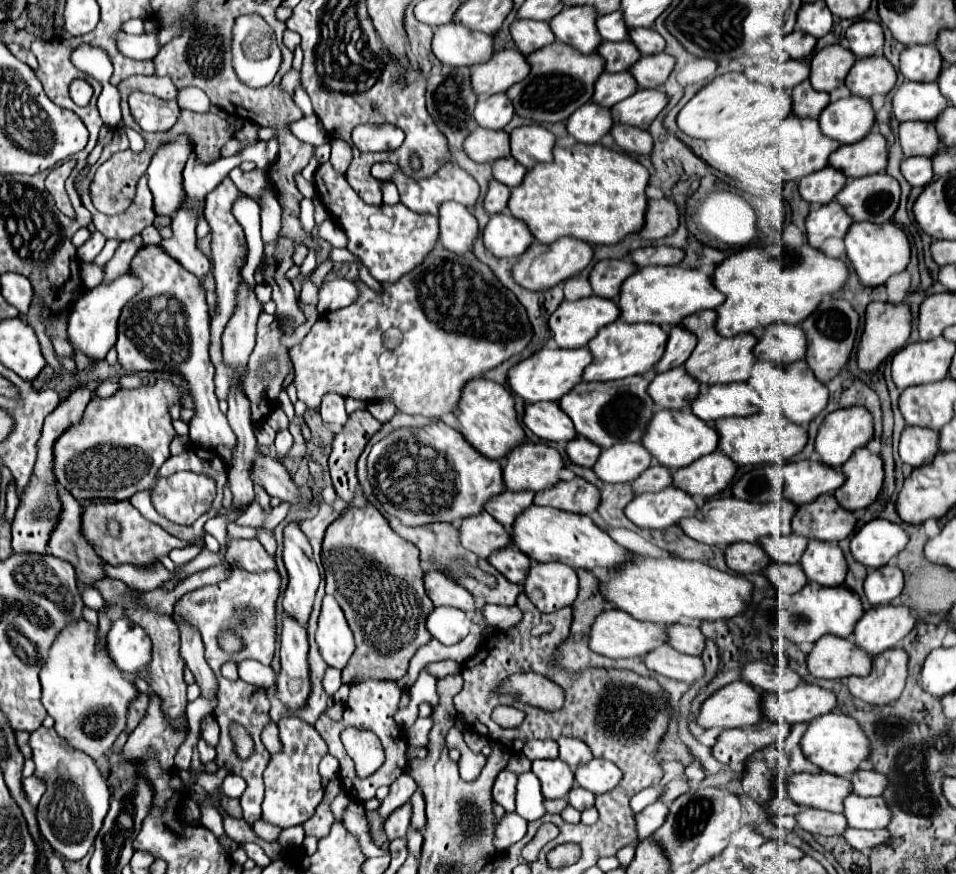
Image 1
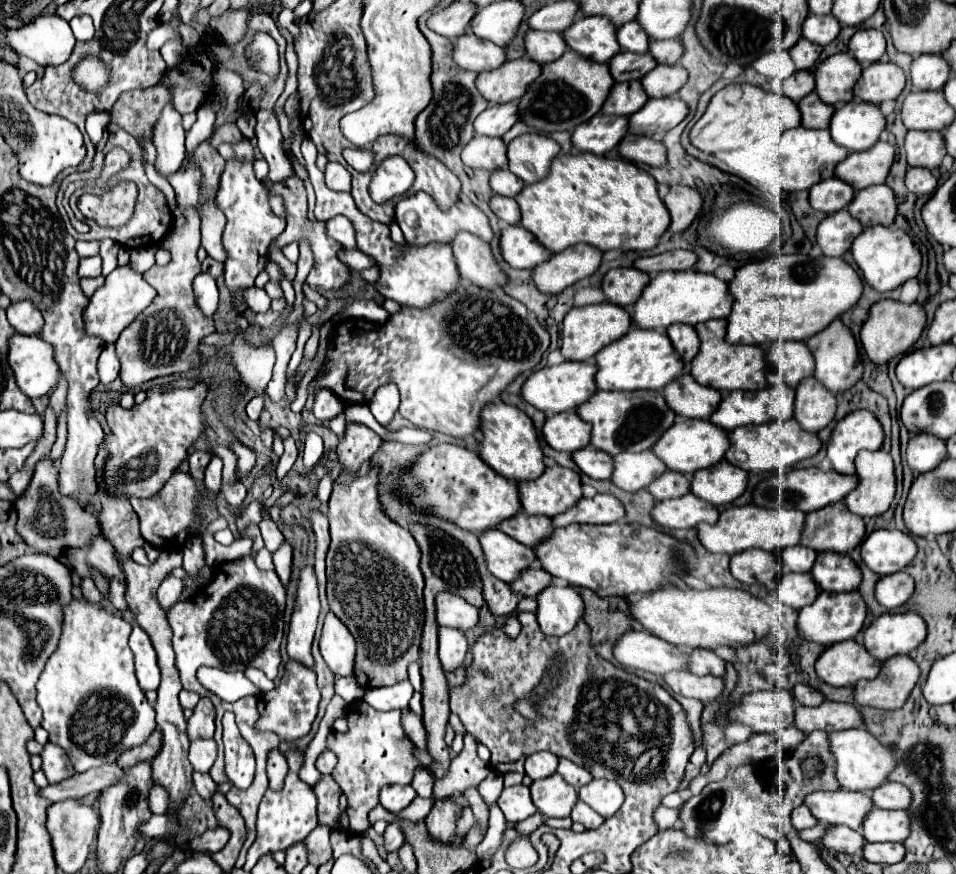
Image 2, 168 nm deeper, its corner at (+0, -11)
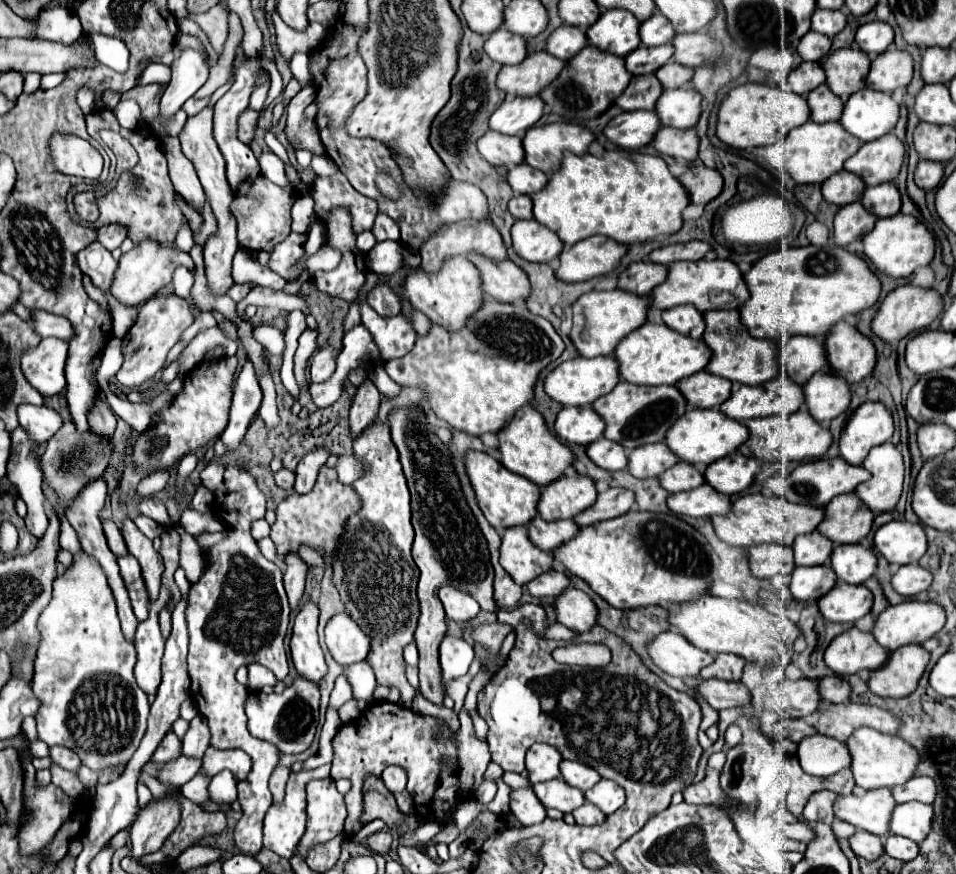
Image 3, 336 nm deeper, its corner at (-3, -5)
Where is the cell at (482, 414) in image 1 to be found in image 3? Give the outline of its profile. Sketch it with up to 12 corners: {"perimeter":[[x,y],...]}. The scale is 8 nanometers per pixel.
{"perimeter":[[531,404],[497,434],[501,464],[541,488],[573,452]]}

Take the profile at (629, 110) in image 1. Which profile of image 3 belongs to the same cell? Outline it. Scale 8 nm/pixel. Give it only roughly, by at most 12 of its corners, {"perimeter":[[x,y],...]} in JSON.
{"perimeter":[[663,90],[655,112],[663,126],[693,128],[701,94]]}

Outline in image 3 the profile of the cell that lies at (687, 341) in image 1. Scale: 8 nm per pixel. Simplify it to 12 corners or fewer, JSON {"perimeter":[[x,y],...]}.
{"perimeter":[[693,306],[663,312],[663,322],[701,340],[705,322]]}

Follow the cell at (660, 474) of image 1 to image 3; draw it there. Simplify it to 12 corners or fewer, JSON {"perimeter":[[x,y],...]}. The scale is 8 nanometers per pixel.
{"perimeter":[[677,462],[659,476],[667,492],[685,492],[705,478],[693,464]]}

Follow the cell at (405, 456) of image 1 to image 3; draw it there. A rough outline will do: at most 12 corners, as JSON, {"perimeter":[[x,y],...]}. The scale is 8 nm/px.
{"perimeter":[[469,450],[465,470],[497,532],[537,514],[541,488],[489,454]]}

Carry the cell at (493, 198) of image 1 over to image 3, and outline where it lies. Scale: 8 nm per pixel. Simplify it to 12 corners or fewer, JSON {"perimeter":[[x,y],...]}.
{"perimeter":[[517,194],[509,200],[513,218],[533,218],[531,198]]}

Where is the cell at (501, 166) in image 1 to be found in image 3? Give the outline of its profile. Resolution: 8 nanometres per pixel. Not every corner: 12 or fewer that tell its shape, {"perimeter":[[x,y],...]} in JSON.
{"perimeter":[[529,164],[509,168],[515,194],[533,194],[547,176]]}

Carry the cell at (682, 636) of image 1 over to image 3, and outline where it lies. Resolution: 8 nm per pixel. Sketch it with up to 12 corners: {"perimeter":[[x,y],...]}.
{"perimeter":[[715,654],[701,670],[703,678],[739,680],[745,660],[735,654]]}

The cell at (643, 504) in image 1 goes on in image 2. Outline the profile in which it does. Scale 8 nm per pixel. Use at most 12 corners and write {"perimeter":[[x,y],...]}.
{"perimeter":[[690,492],[656,502],[652,518],[664,528],[716,524],[718,510]]}

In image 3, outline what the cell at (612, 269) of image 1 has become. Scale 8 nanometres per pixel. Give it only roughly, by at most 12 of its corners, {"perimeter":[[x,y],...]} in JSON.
{"perimeter":[[633,262],[617,288],[649,294],[667,276],[655,262]]}

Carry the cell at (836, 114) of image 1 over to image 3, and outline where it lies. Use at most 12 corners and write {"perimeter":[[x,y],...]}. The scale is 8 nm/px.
{"perimeter":[[855,92],[841,126],[861,142],[895,128],[899,104],[885,92]]}

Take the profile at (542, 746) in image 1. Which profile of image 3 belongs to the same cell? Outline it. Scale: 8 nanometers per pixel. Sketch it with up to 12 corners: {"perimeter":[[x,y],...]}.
{"perimeter":[[533,744],[527,752],[529,780],[559,776],[561,754],[549,744]]}

